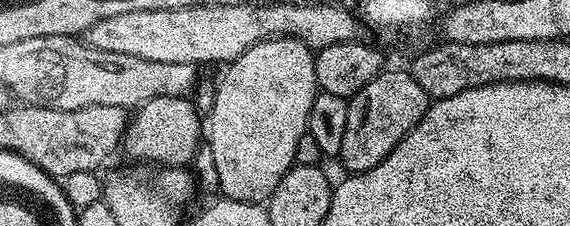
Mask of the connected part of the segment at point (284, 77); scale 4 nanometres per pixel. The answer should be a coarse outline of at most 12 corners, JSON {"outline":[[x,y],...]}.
{"outline":[[271,36],[225,65],[204,140],[227,200],[295,165],[314,52]]}

